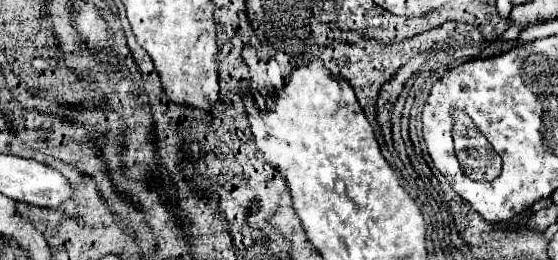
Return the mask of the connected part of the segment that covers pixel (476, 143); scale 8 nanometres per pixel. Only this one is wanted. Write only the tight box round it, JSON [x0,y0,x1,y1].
[453,110,501,180]

